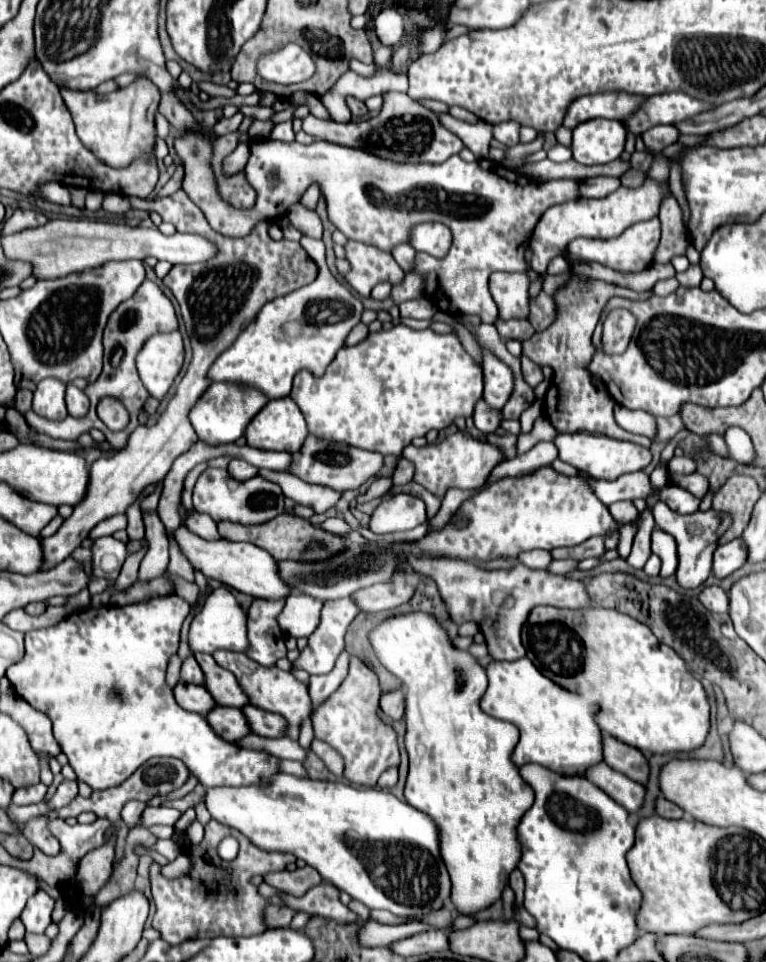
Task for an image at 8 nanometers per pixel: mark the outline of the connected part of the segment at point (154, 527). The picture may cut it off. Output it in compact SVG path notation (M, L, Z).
M142 512L144 526L146 526L146 540L148 540L148 552L140 564L138 580L150 582L166 572L168 566L168 538L164 536L164 524L160 524L160 518L154 512Z

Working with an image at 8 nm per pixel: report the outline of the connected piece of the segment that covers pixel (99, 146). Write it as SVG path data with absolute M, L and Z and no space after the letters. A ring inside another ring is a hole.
M138 74L138 78L126 88L102 96L94 92L70 92L62 88L62 98L72 112L78 138L88 150L94 152L100 162L108 164L110 168L126 168L132 160L154 158L154 116L160 104L160 90L146 76Z

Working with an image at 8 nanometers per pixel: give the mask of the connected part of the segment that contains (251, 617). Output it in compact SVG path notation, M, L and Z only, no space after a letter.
M254 600L248 610L248 652L244 652L254 662L264 667L271 667L276 661L286 657L285 633L276 624L276 616L280 608L284 608L282 600Z

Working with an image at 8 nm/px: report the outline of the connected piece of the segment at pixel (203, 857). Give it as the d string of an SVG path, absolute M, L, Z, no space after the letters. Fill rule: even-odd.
M212 819L207 825L204 840L200 846L188 846L188 857L192 858L189 872L182 878L164 878L160 866L154 862L150 868L152 896L156 904L156 914L152 926L162 934L170 944L182 944L192 938L216 938L216 936L252 936L264 926L264 908L268 902L282 906L280 898L272 896L270 900L258 896L256 886L250 884L250 878L256 872L276 872L284 870L290 864L290 854L266 852L256 848L240 832L230 832L230 827ZM234 836L240 842L240 854L234 862L222 862L216 854L216 846L222 838Z

